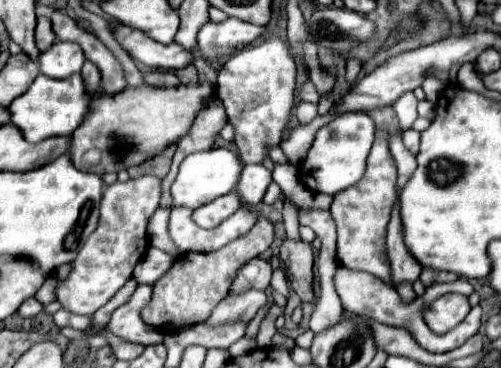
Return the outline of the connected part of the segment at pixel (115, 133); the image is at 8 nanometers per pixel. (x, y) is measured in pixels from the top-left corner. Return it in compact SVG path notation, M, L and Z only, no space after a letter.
M204 83L176 85L176 87L126 87L116 95L100 95L90 103L90 109L80 123L80 127L70 135L68 157L76 165L76 169L90 171L88 153L92 149L92 173L104 175L108 171L118 171L132 165L140 165L142 161L158 155L170 143L176 143L184 137L202 107L204 99L214 95L214 87Z

